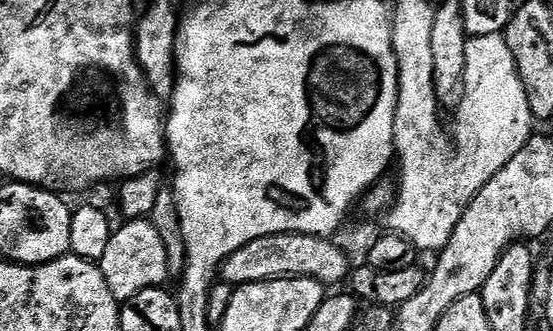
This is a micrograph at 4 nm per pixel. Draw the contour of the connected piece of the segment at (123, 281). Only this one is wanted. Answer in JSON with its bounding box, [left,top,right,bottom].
[100,220,171,304]

